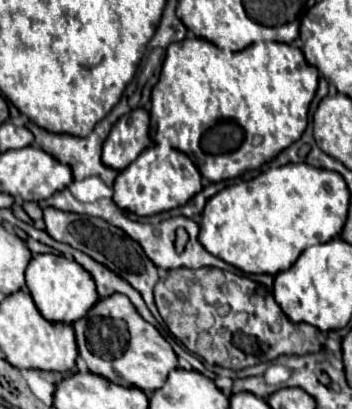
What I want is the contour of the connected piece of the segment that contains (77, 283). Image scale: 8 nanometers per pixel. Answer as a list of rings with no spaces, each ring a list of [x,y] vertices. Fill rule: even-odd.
[[[53,254],[35,256],[27,266],[25,280],[27,280],[27,288],[33,296],[37,310],[49,322],[73,324],[75,320],[85,318],[87,312],[99,302],[93,276],[75,260],[69,260],[65,256],[53,256]]]

